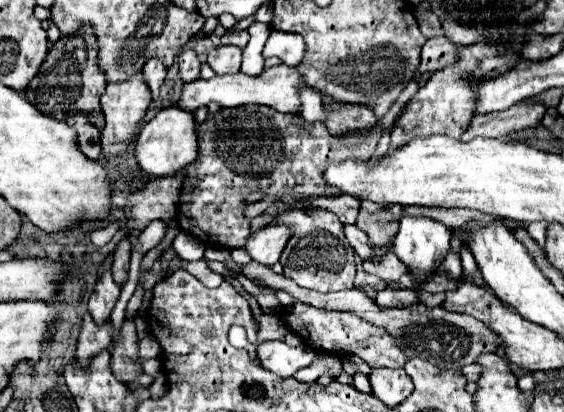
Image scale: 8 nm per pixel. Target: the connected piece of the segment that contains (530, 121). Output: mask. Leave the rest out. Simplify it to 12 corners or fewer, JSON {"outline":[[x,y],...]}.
{"outline":[[521,100],[503,112],[477,114],[461,136],[503,138],[539,126],[547,108]]}

